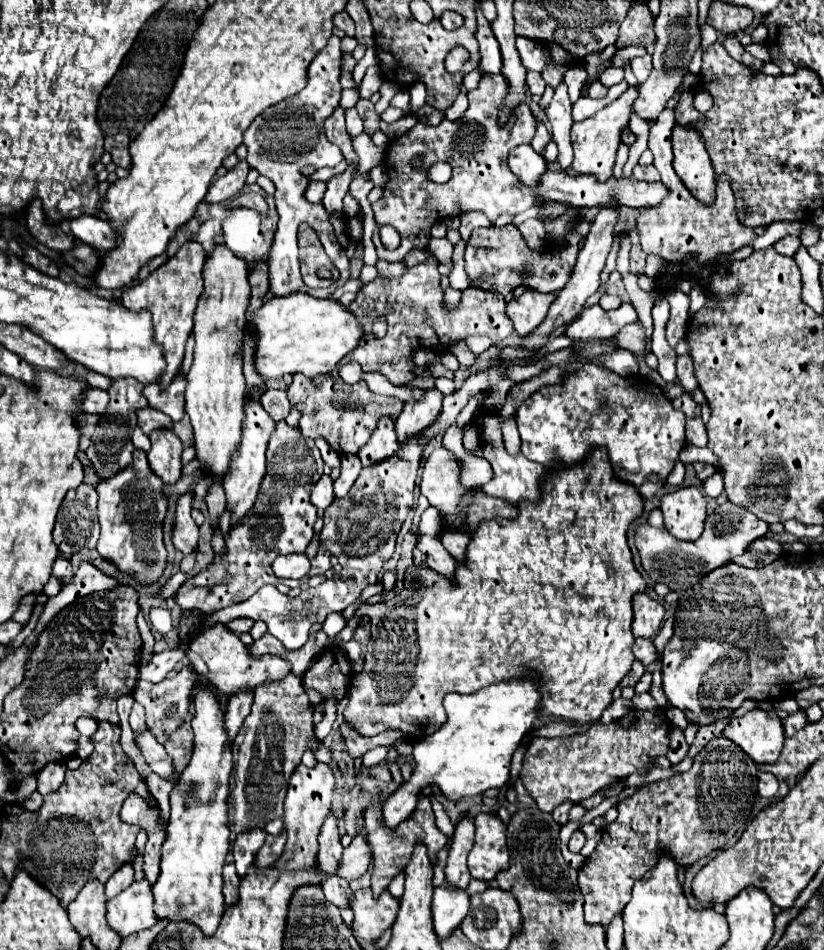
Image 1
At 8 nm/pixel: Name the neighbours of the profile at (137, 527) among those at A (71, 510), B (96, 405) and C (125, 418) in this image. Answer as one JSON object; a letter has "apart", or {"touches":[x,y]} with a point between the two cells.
{"A":{"touches":[97,517]},"B":"apart","C":{"touches":[121,468]}}

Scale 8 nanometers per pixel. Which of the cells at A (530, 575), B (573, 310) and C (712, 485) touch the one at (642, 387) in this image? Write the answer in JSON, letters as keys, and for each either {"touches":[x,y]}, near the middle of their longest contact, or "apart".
{"A":{"touches":[611,465]},"B":"apart","C":"apart"}

